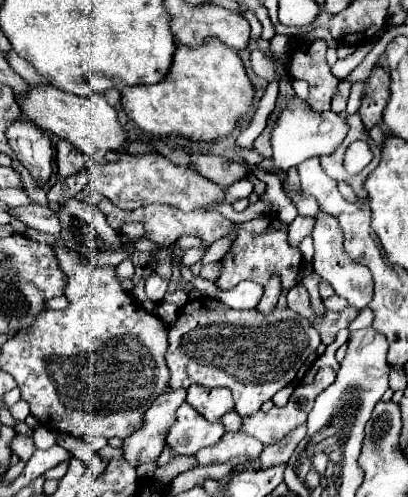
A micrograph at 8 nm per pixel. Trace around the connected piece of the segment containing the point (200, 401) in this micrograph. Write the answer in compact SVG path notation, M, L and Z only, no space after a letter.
M191 385L187 389L185 403L189 403L207 421L213 421L213 423L233 409L233 397L229 389L209 389L201 385Z

